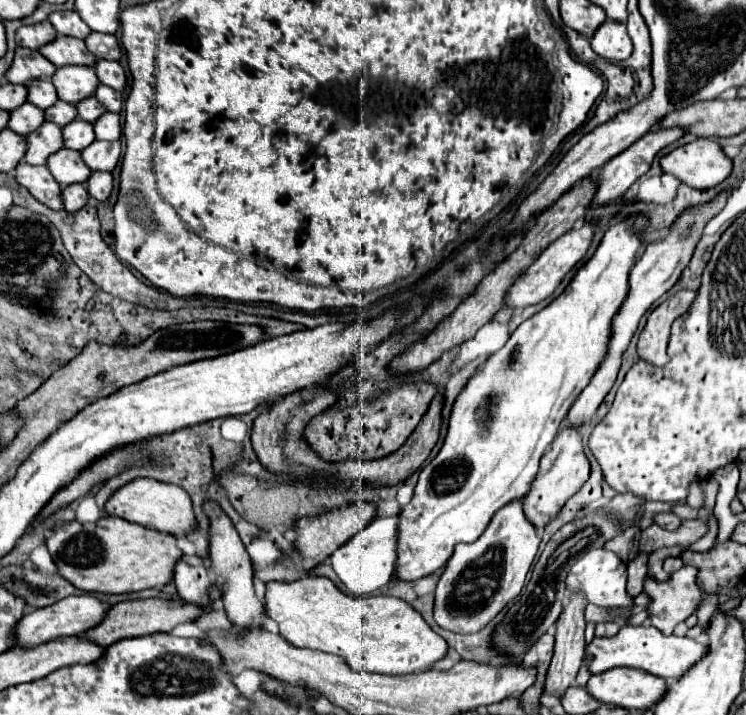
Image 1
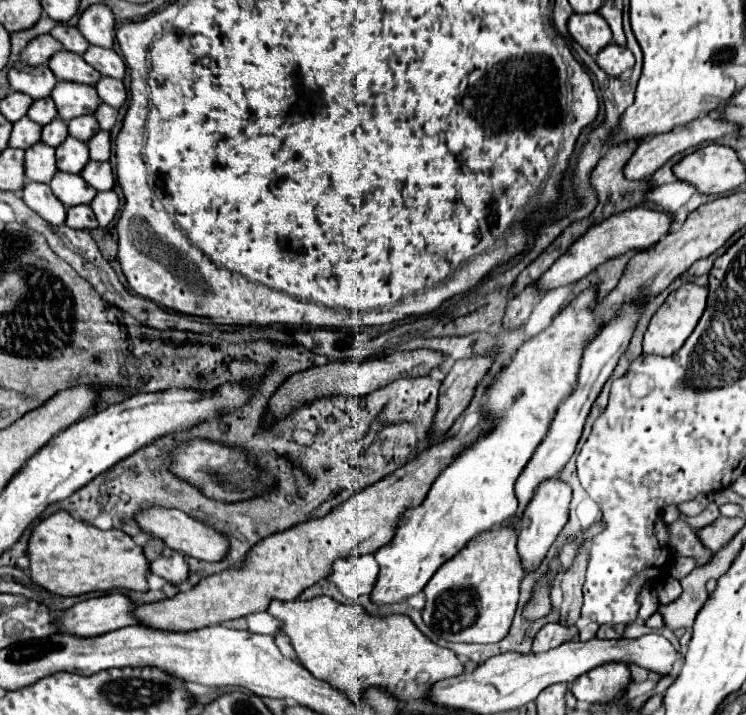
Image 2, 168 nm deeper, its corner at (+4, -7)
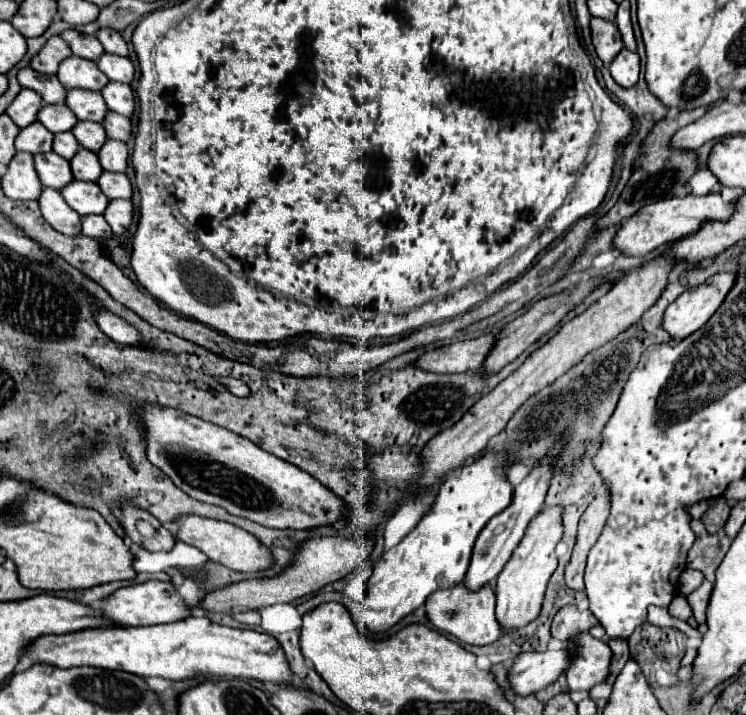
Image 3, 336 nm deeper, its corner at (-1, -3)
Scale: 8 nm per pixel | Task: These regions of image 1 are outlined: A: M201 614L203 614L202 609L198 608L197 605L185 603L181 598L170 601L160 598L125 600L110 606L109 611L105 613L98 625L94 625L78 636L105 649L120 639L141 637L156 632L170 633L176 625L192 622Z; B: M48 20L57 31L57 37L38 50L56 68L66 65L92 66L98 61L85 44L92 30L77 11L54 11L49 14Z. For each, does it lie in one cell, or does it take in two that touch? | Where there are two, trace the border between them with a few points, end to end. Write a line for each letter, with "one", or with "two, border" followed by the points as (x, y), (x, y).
A: one
B: two, border (57, 34), (76, 36), (84, 40)

